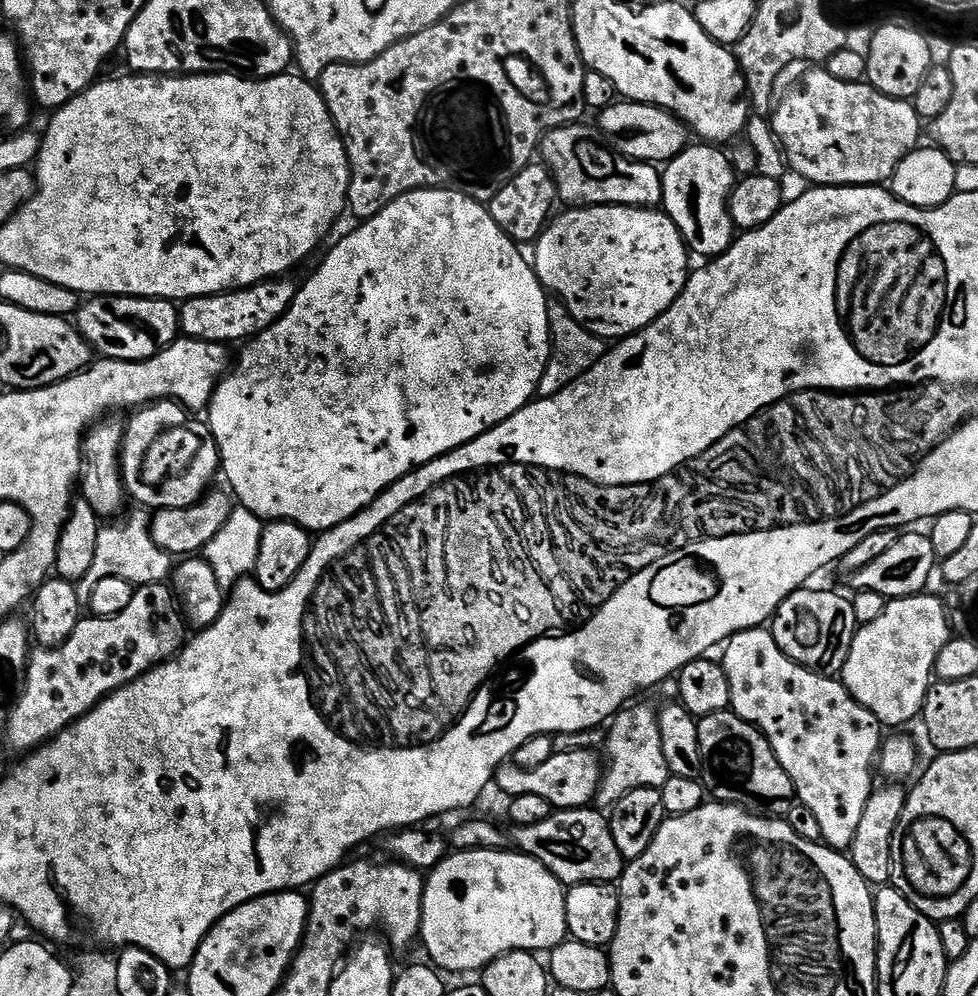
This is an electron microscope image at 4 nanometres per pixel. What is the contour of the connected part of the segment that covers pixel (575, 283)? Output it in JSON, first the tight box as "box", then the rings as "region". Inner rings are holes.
{"box":[534,204,690,342],"region":[[[594,204],[591,206],[576,206],[571,210],[564,210],[560,217],[557,215],[540,233],[540,237],[534,244],[536,249],[536,260],[534,256],[534,267],[536,269],[536,277],[540,280],[540,285],[545,288],[559,303],[566,306],[566,310],[570,310],[570,314],[579,322],[583,328],[590,330],[601,340],[605,342],[619,342],[625,336],[632,336],[638,330],[642,330],[646,326],[650,326],[650,322],[656,319],[670,307],[678,298],[678,294],[682,294],[682,290],[686,286],[690,275],[690,267],[688,268],[688,256],[690,257],[690,249],[684,243],[682,234],[678,230],[678,226],[674,226],[674,222],[668,217],[667,212],[657,210],[656,208],[631,208],[625,204]]]}

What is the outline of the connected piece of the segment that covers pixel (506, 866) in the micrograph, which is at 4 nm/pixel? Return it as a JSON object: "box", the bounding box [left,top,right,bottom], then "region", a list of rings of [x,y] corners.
{"box":[419,850,569,974],"region":[[[474,850],[473,852],[452,852],[441,860],[437,868],[427,873],[424,882],[424,897],[422,898],[422,922],[420,923],[419,943],[424,943],[428,956],[437,969],[444,972],[466,972],[469,974],[479,973],[490,962],[494,962],[502,954],[507,952],[530,952],[533,954],[547,954],[560,945],[563,940],[569,939],[568,923],[566,922],[566,888],[560,883],[560,879],[542,862],[530,858],[526,853],[519,850]]]}

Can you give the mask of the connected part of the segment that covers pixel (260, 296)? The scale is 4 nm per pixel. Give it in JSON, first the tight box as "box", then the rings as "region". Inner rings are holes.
{"box":[179,278,297,346],"region":[[[288,278],[264,280],[249,288],[237,288],[234,292],[185,300],[179,305],[180,331],[189,340],[205,340],[225,346],[232,346],[235,340],[247,342],[288,312],[297,289],[297,285],[290,281]]]}

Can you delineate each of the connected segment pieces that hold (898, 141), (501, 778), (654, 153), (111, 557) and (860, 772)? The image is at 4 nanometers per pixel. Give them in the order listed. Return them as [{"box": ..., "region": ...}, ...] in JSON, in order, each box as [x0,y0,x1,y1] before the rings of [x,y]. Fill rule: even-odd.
[{"box":[770,70,922,186],"region":[[[827,70],[806,73],[800,88],[779,104],[780,101],[770,117],[772,134],[780,144],[787,167],[812,186],[883,185],[891,181],[898,162],[921,143],[922,121],[911,100],[890,98],[867,82],[838,82]]]},{"box":[495,748,604,809],"region":[[[591,748],[582,750],[566,750],[553,752],[550,762],[542,762],[542,766],[534,766],[534,770],[526,770],[518,765],[505,762],[496,772],[495,787],[505,792],[505,797],[511,798],[522,794],[538,794],[538,798],[546,798],[553,809],[586,808],[596,799],[600,782],[604,779],[602,760]]]},{"box":[598,102,690,165],"region":[[[619,102],[612,104],[600,116],[598,131],[613,152],[628,160],[638,160],[642,164],[667,165],[682,149],[689,147],[690,129],[673,112],[656,108],[652,104]]]},{"box":[75,520,174,606],"region":[[[128,520],[124,528],[101,527],[97,549],[94,550],[93,565],[82,579],[75,583],[78,600],[82,606],[88,604],[95,587],[104,577],[126,576],[134,586],[158,584],[169,579],[174,567],[173,557],[152,540],[151,531],[146,527],[145,521],[143,524],[140,520]]]},{"box":[722,627,882,853],"region":[[[767,627],[751,628],[750,630],[742,630],[738,634],[729,636],[723,645],[722,663],[724,673],[730,682],[730,698],[732,699],[730,708],[736,713],[738,718],[742,718],[748,724],[752,724],[762,733],[770,742],[770,746],[774,750],[774,754],[778,758],[778,762],[782,766],[782,770],[786,770],[786,774],[790,774],[790,782],[794,782],[794,790],[796,791],[796,800],[806,806],[806,810],[810,810],[817,820],[819,828],[822,830],[822,841],[829,848],[834,848],[838,852],[847,853],[851,849],[854,842],[854,830],[858,830],[859,823],[862,822],[862,814],[866,811],[866,802],[870,802],[874,791],[874,783],[872,784],[872,768],[877,767],[878,757],[882,747],[882,725],[880,719],[874,714],[870,714],[870,710],[866,710],[866,706],[862,706],[850,694],[850,690],[846,690],[843,679],[823,676],[817,672],[811,672],[802,667],[798,662],[794,662],[790,658],[786,658],[786,654],[782,654],[782,650],[774,642],[771,631]]]}]

